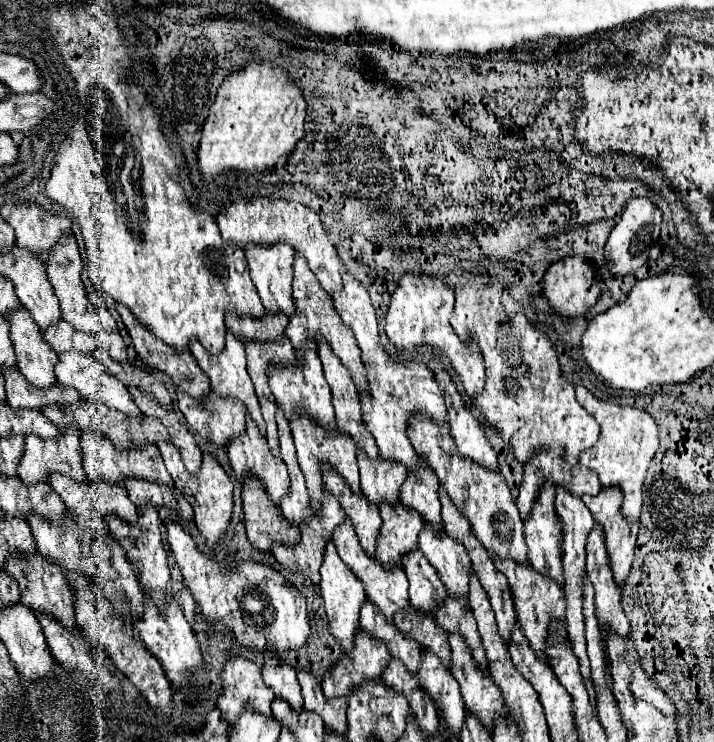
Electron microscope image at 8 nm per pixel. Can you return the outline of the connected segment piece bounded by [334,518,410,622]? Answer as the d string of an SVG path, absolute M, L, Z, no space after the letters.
M346 518L346 522L336 528L334 532L334 544L336 544L336 550L338 550L338 556L342 558L342 562L356 574L356 578L364 584L364 590L366 590L366 596L368 600L378 608L378 612L382 616L386 616L388 622L394 622L394 614L398 610L408 610L410 608L410 602L408 602L408 580L404 578L404 570L396 570L396 572L388 572L382 568L382 564L378 560L372 560L366 556L366 552L360 548L358 544L358 538L356 538L356 532L350 524L350 520Z

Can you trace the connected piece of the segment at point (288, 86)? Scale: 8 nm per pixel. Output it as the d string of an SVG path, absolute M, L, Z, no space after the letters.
M252 62L244 70L228 76L218 88L218 96L210 106L210 114L202 128L202 140L198 146L198 170L206 184L224 172L262 174L278 164L280 158L288 158L296 142L304 136L304 98L300 88L286 78L280 68L272 64Z

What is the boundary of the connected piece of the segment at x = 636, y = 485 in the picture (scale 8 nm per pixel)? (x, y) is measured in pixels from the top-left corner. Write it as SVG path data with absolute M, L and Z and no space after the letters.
M576 386L576 400L600 424L598 442L580 454L578 464L582 468L594 470L600 478L602 488L610 488L610 486L620 488L624 494L620 514L628 522L638 520L640 512L642 512L642 486L644 486L646 470L648 470L650 460L654 458L654 454L658 450L658 426L656 426L654 418L648 416L644 410L638 410L638 408L614 406L614 404L600 402L584 386Z

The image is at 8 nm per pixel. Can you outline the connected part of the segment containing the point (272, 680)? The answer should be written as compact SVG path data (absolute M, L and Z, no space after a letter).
M268 660L262 666L262 678L268 684L268 688L274 692L276 698L286 700L292 706L292 710L296 710L296 712L302 710L300 684L296 678L296 670L290 664Z

